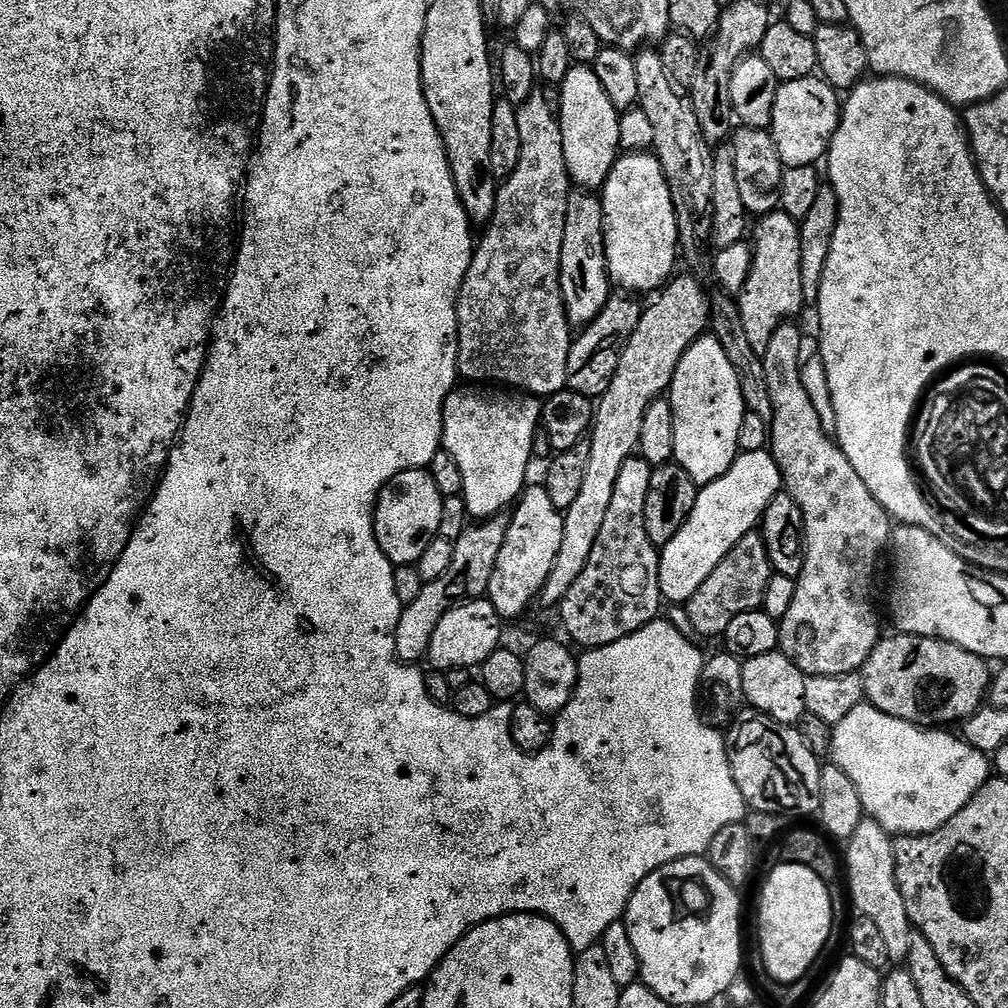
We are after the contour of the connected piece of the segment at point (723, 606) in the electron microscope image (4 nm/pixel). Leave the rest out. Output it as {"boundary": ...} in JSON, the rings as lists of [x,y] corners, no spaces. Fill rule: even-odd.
{"boundary":[[[753,530],[745,534],[742,542],[714,566],[714,574],[694,590],[688,599],[686,611],[691,631],[696,631],[700,636],[723,637],[726,626],[738,618],[738,614],[754,612],[764,607],[767,586],[774,573],[772,563],[766,550],[766,542],[759,531]]]}

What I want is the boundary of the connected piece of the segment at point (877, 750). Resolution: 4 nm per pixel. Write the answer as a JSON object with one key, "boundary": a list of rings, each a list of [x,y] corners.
{"boundary":[[[863,702],[854,706],[850,714],[834,725],[830,760],[853,780],[867,819],[876,820],[888,833],[897,837],[925,836],[946,826],[946,822],[966,807],[970,798],[974,798],[976,791],[990,779],[989,757],[974,750],[974,746],[967,744],[959,735],[951,736],[948,732],[951,731],[902,722]]]}

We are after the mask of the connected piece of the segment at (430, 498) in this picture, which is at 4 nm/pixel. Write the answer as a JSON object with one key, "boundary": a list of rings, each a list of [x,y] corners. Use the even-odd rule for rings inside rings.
{"boundary":[[[411,468],[399,472],[384,485],[376,499],[374,530],[378,546],[393,566],[414,566],[418,558],[422,558],[426,546],[430,546],[430,542],[439,537],[443,505],[444,496],[428,470]]]}

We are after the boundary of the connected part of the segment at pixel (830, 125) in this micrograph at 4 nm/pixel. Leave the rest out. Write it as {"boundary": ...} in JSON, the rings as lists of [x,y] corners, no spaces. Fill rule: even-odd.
{"boundary":[[[819,75],[783,81],[776,89],[772,111],[772,144],[785,168],[816,166],[827,157],[828,147],[840,125],[842,100],[835,88]]]}

